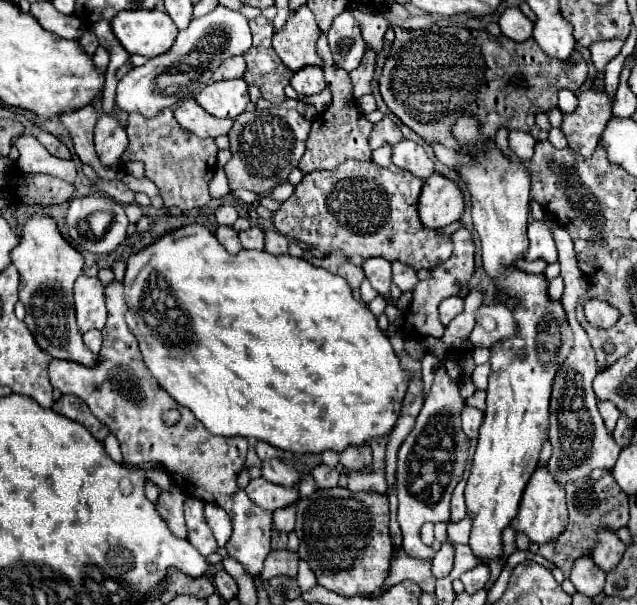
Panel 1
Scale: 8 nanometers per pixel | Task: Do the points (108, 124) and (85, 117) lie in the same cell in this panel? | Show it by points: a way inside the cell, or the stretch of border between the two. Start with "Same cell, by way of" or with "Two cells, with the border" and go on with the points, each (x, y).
Two cells, with the border (100, 115), (93, 137), (95, 151), (100, 164), (103, 166), (103, 169), (110, 169), (118, 164), (123, 164)

